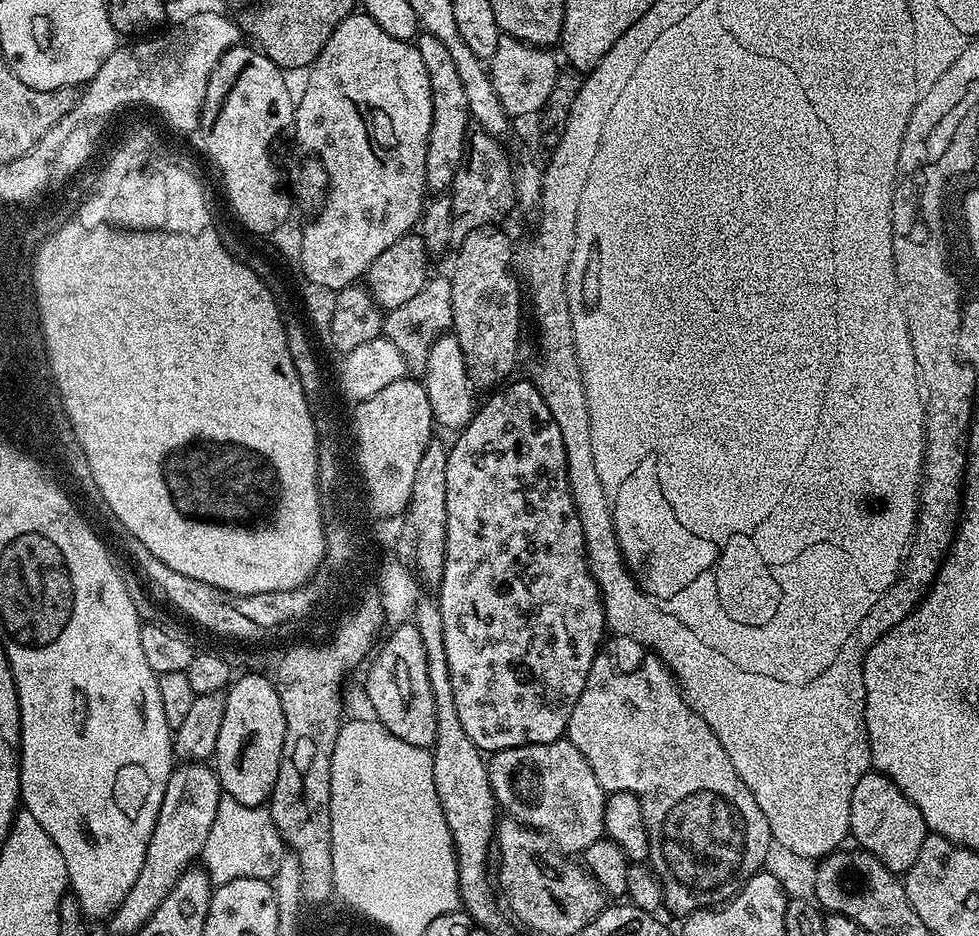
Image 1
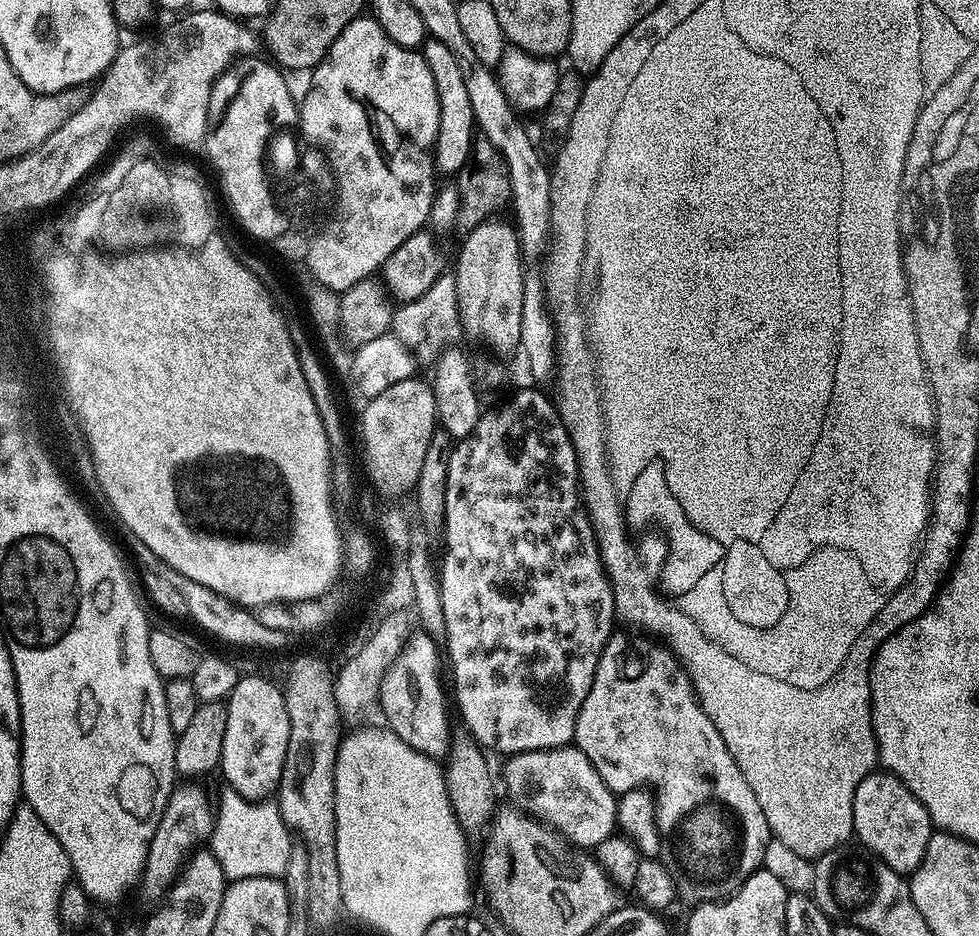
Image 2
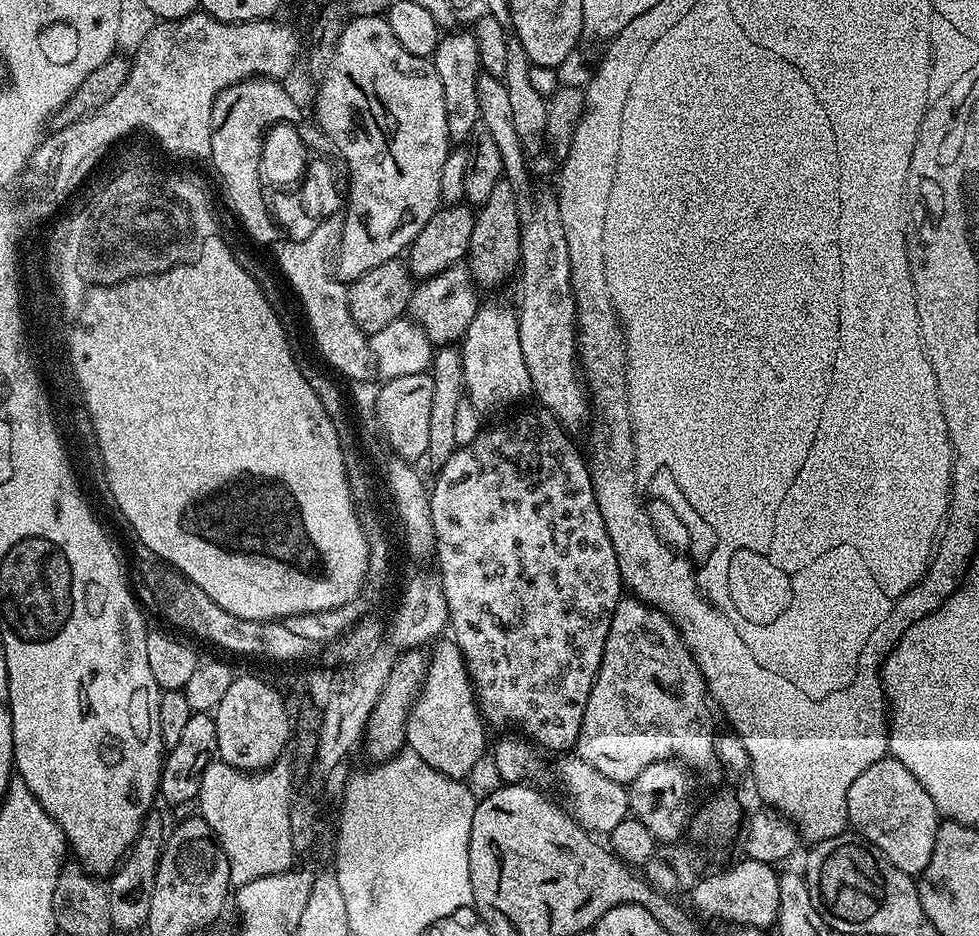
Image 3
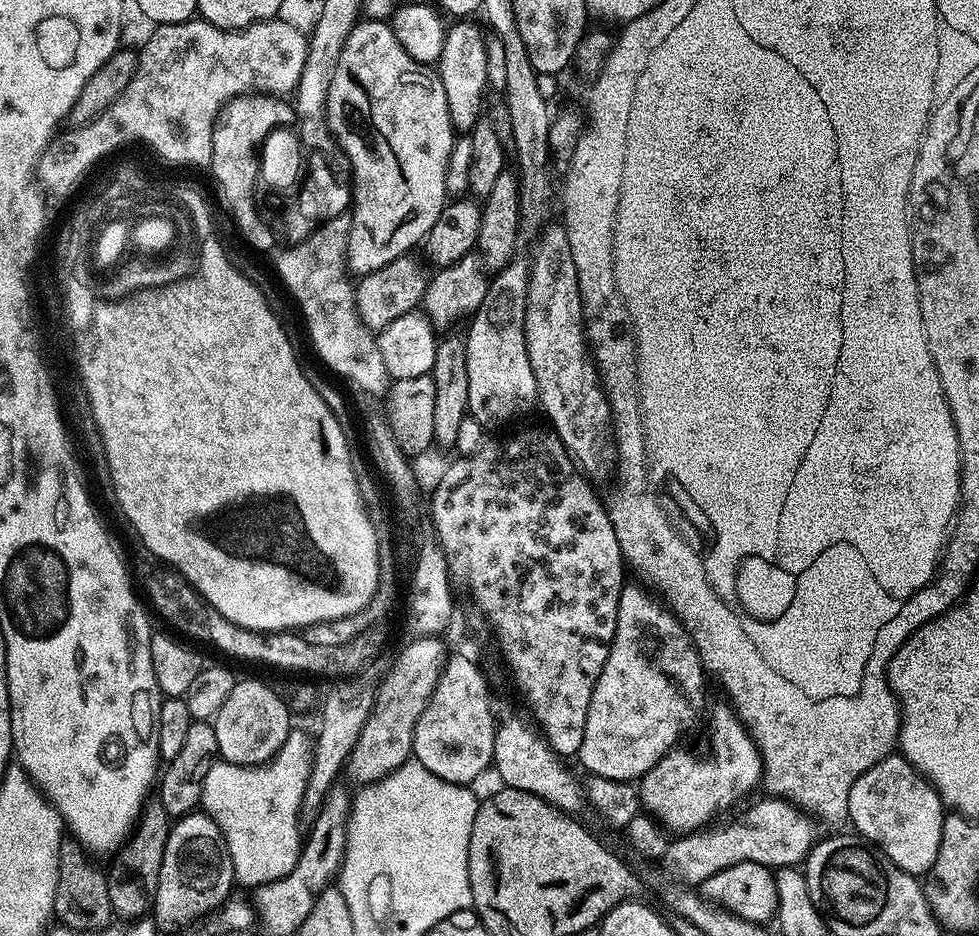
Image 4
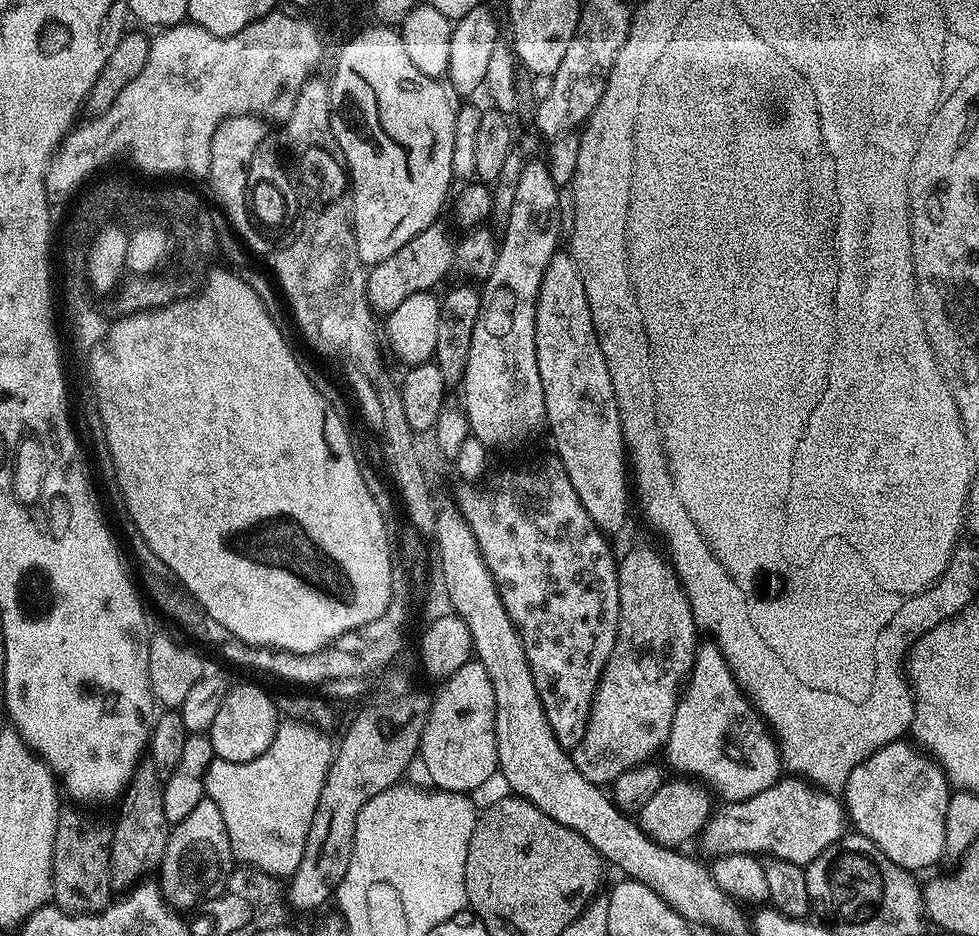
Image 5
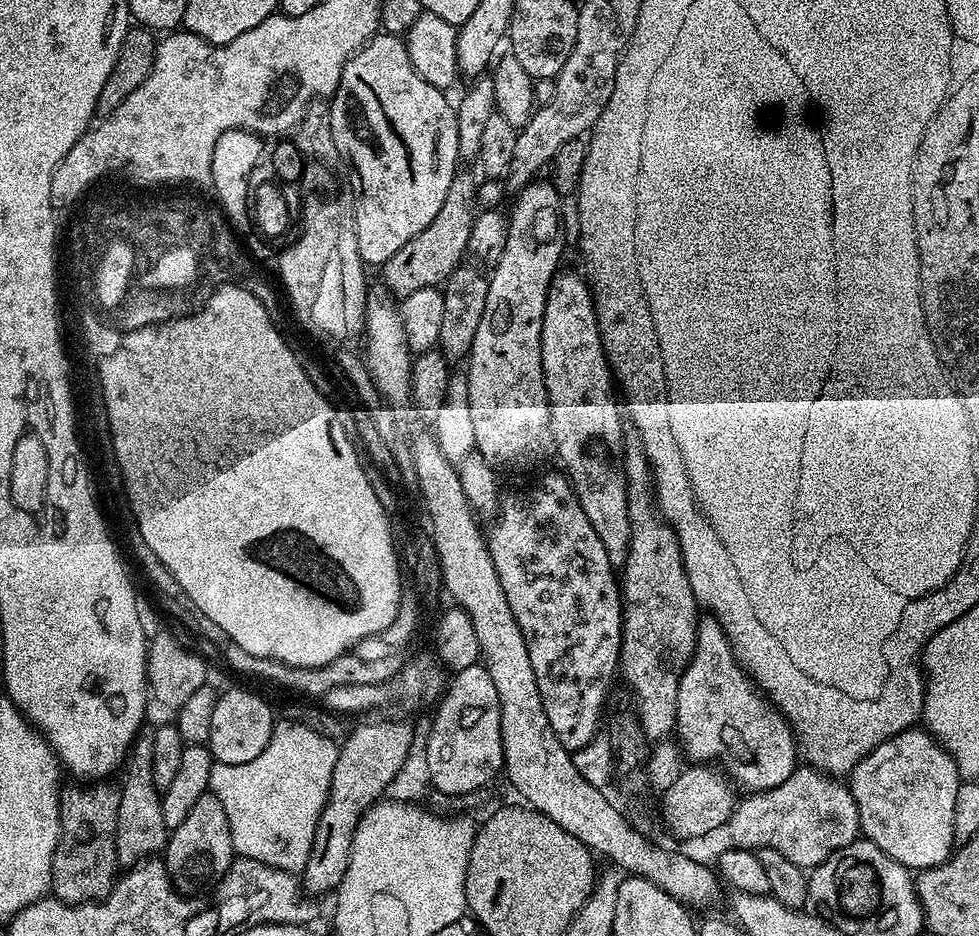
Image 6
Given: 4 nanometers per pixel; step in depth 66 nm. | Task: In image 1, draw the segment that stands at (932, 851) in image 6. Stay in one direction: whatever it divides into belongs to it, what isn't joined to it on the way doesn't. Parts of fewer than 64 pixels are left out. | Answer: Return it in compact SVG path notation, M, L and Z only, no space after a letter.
M870 770L854 786L854 798L850 798L850 836L854 841L857 840L859 847L865 852L869 852L874 858L878 858L889 868L890 871L897 874L903 874L908 871L910 866L914 866L914 858L918 858L918 850L922 850L922 842L928 837L929 830L918 806L906 798L898 786L890 778L886 778L882 773Z

